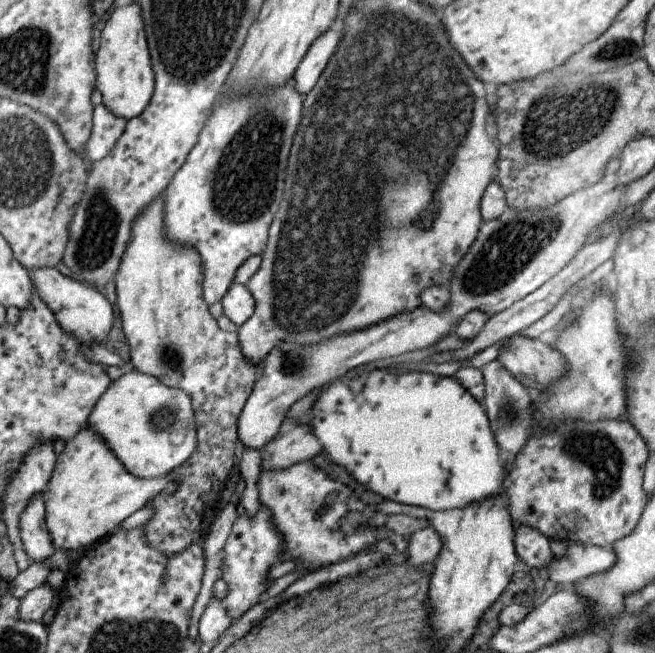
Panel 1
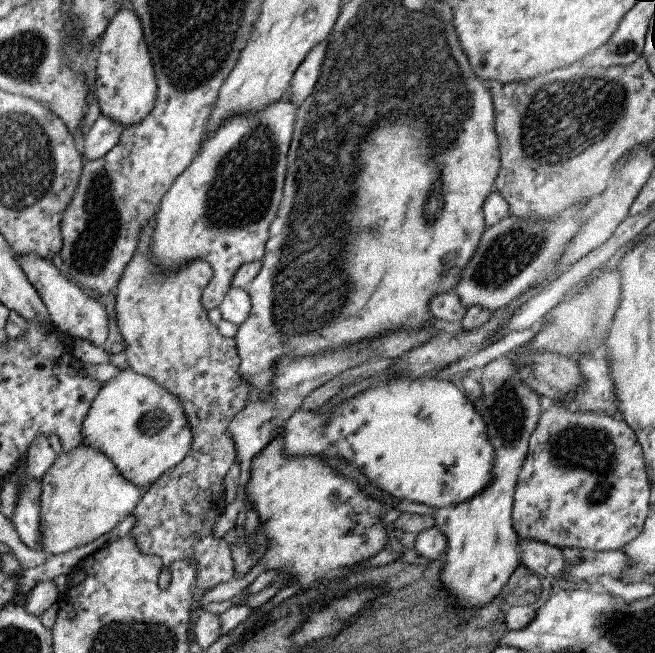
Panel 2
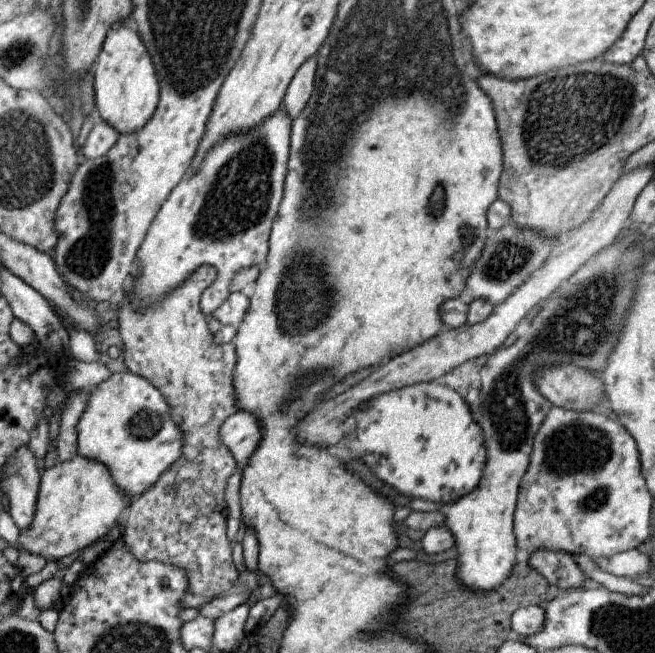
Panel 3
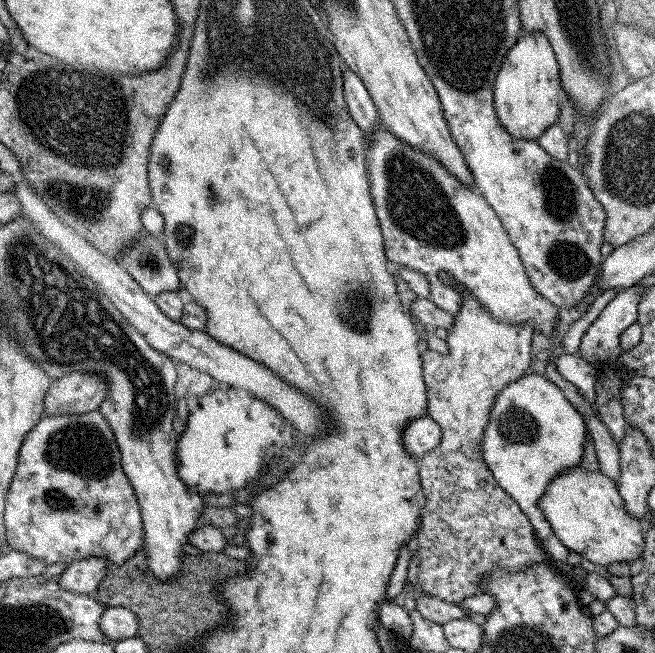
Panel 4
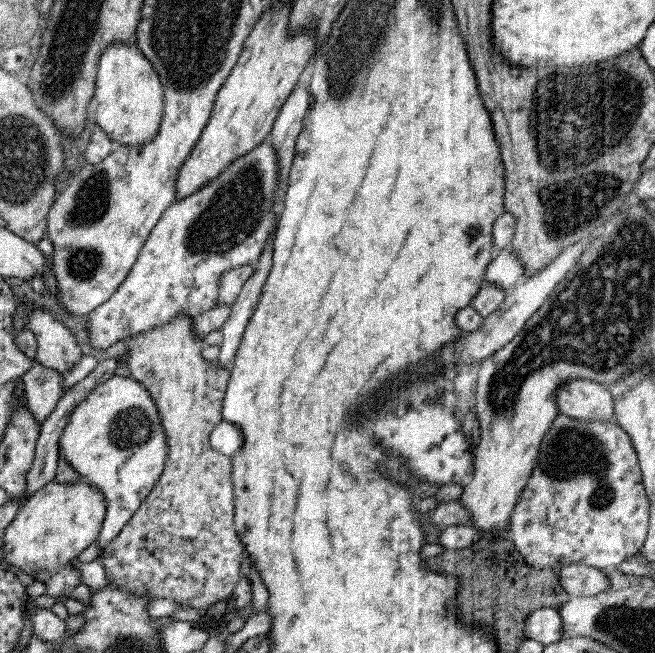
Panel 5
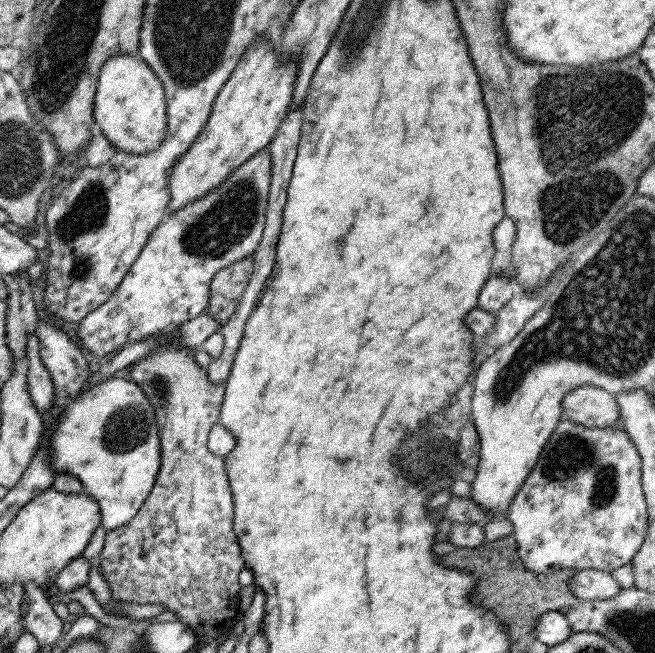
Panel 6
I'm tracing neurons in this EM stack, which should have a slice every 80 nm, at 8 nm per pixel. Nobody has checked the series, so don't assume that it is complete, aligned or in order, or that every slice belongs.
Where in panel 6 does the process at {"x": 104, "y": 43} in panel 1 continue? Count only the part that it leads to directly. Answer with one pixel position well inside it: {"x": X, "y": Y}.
{"x": 131, "y": 103}

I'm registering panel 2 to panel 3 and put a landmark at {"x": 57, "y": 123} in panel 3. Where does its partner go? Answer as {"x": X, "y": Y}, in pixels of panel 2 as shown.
{"x": 57, "y": 123}

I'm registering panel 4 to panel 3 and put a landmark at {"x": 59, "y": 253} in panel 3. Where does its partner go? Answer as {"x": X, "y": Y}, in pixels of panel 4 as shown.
{"x": 595, "y": 253}

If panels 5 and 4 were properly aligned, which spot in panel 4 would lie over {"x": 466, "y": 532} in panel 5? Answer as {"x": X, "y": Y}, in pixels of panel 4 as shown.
{"x": 188, "y": 532}

